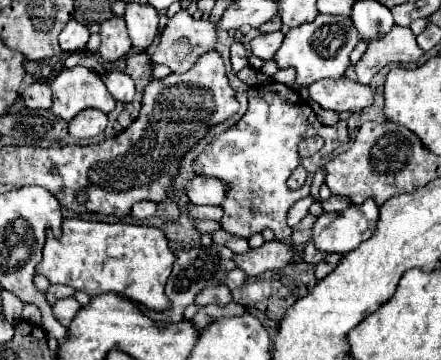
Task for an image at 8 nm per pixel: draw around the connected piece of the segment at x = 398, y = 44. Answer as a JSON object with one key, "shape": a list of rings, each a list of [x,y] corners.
{"shape":[[[394,26],[390,34],[368,44],[368,50],[358,60],[354,70],[358,74],[358,82],[366,85],[380,68],[388,66],[390,62],[408,64],[408,62],[416,62],[422,54],[424,50],[418,46],[414,32],[410,28]]]}

